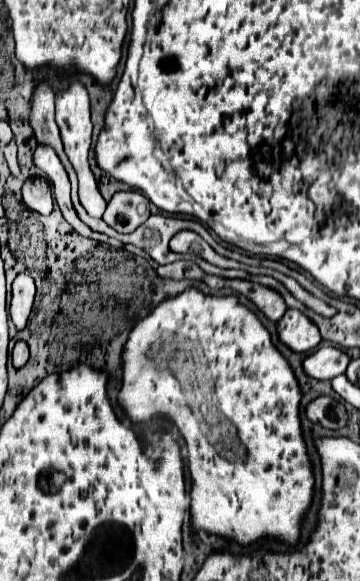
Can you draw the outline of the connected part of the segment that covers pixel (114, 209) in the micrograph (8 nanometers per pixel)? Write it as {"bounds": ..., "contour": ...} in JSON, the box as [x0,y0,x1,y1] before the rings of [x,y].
{"bounds":[103,190,151,232],"contour":[[[137,190],[129,192],[117,192],[103,214],[103,220],[115,228],[117,232],[133,232],[139,228],[151,214],[151,202]]]}

